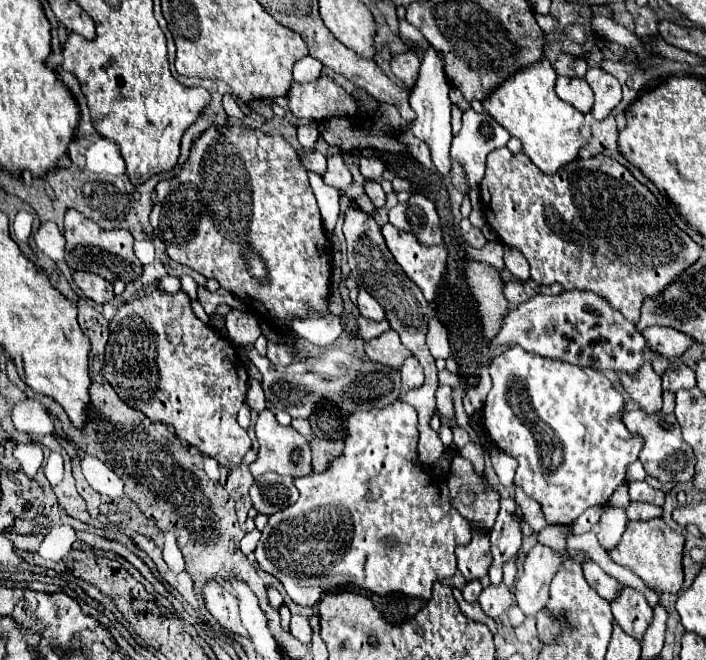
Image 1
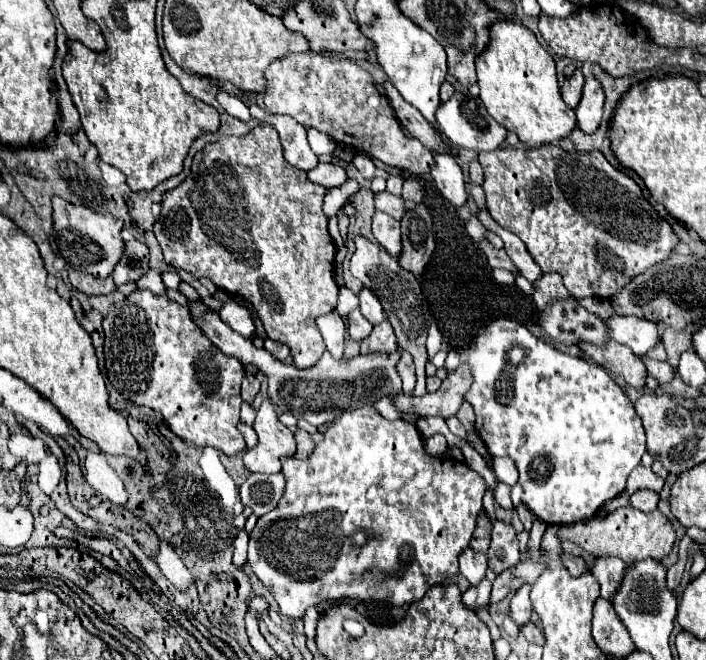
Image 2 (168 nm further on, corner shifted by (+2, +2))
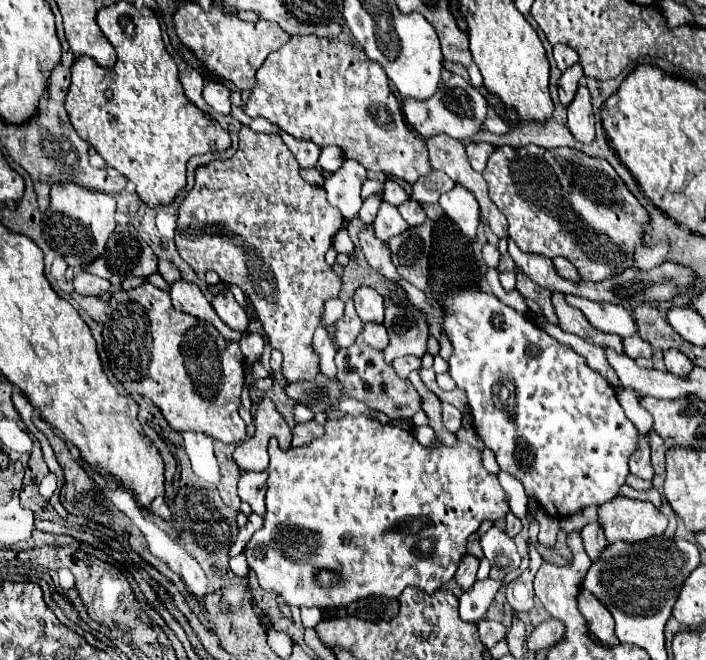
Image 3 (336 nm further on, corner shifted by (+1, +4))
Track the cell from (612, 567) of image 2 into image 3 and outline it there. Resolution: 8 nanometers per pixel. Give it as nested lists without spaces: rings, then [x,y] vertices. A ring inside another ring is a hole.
[[[600,522],[586,524],[586,528],[582,528],[582,540],[584,540],[586,554],[592,560],[598,560],[598,556],[602,554],[602,550],[608,546],[608,540],[604,538],[604,532],[602,532]]]

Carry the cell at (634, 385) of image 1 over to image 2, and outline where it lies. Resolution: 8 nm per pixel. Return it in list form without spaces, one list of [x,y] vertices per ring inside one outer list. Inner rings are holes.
[[[581,342],[581,348],[591,360],[601,364],[615,380],[621,382],[623,378],[623,382],[631,388],[645,388],[645,380],[647,380],[645,364],[641,356],[629,350],[629,346],[621,346],[617,342],[609,342],[605,346]]]

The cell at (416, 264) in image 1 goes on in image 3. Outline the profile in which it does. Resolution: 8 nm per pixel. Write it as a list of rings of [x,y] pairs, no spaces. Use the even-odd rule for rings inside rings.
[[[386,202],[380,204],[378,216],[374,220],[374,232],[376,238],[380,238],[382,242],[386,242],[388,238],[392,238],[392,234],[398,234],[398,226],[408,226],[406,220],[400,216],[396,206],[390,206]]]

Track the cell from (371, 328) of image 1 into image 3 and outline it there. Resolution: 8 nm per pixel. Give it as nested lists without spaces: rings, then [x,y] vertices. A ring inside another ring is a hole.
[[[346,302],[346,312],[344,312],[344,318],[338,320],[334,324],[334,342],[340,346],[340,348],[346,348],[350,344],[354,344],[356,336],[362,332],[362,320],[358,318],[356,310],[354,310],[354,304],[352,302]]]

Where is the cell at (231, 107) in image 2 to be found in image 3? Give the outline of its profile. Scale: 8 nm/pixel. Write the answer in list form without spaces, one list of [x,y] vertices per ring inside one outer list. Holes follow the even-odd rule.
[[[206,82],[202,88],[202,98],[220,114],[230,114],[230,90],[220,82]]]

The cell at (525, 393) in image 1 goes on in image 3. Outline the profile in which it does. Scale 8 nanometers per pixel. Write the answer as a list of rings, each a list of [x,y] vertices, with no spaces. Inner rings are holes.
[[[458,288],[448,292],[442,298],[442,312],[444,312],[444,332],[448,336],[448,340],[452,342],[452,356],[448,360],[450,364],[450,376],[454,378],[456,386],[462,388],[468,396],[468,404],[470,404],[470,414],[472,414],[472,422],[474,428],[478,432],[478,436],[484,440],[486,448],[490,448],[496,454],[496,462],[500,466],[500,470],[512,474],[516,480],[520,480],[526,488],[528,496],[534,496],[536,502],[554,518],[564,518],[570,514],[576,514],[592,504],[604,504],[608,500],[612,500],[620,486],[624,484],[628,472],[628,458],[630,454],[636,450],[636,440],[638,440],[638,430],[634,428],[634,424],[626,418],[622,406],[616,400],[616,392],[614,388],[594,370],[588,368],[586,360],[576,354],[570,346],[564,346],[560,342],[556,342],[552,336],[548,336],[544,330],[540,330],[536,324],[532,324],[530,320],[526,320],[522,314],[518,314],[516,310],[512,310],[510,306],[506,306],[504,302],[500,302],[494,294],[482,292],[478,288]]]

